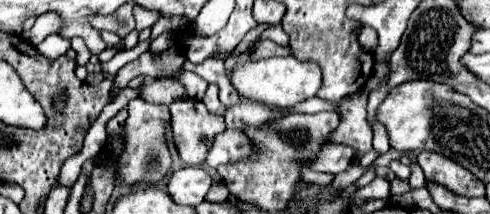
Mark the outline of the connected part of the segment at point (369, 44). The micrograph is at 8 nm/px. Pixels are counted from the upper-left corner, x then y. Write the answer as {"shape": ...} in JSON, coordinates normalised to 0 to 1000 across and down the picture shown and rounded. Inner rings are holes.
{"shape":[[[743,121],[739,150],[735,150],[735,168],[731,168],[731,196],[739,206],[739,224],[747,243],[763,243],[767,206],[771,206],[771,168],[767,168],[767,150],[755,121]]]}

